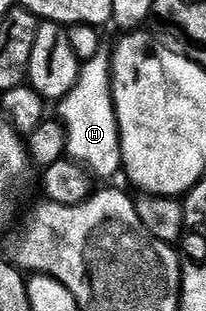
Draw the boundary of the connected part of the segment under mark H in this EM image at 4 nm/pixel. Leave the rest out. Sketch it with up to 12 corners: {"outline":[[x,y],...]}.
{"outline":[[112,50],[56,104],[66,156],[97,179],[122,170]]}

